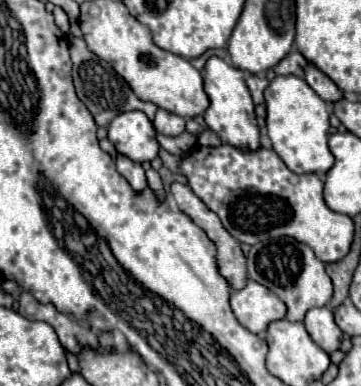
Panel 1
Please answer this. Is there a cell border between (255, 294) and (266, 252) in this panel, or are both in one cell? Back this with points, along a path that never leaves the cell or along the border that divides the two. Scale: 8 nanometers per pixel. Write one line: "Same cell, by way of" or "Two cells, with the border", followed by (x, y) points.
Two cells, with the border (250, 280), (264, 285), (269, 291), (273, 291), (287, 305), (286, 318)

